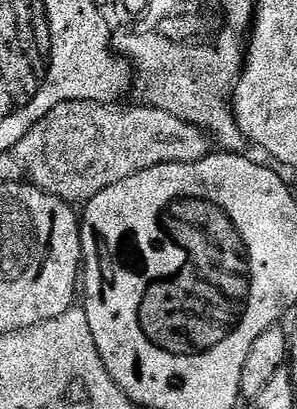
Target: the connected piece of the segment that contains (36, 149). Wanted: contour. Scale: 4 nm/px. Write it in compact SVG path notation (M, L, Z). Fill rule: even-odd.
M63 102L58 104L16 145L17 163L31 185L53 194L69 204L88 203L106 188L124 182L131 174L162 164L190 164L213 153L214 142L209 135L186 120L153 106L103 102Z

